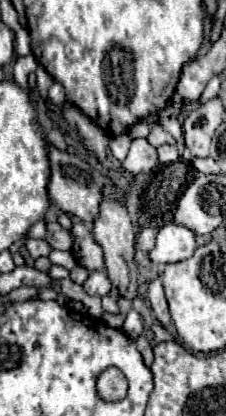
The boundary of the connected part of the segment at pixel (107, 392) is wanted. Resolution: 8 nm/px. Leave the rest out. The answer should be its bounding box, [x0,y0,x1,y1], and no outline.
[98,368,128,400]

